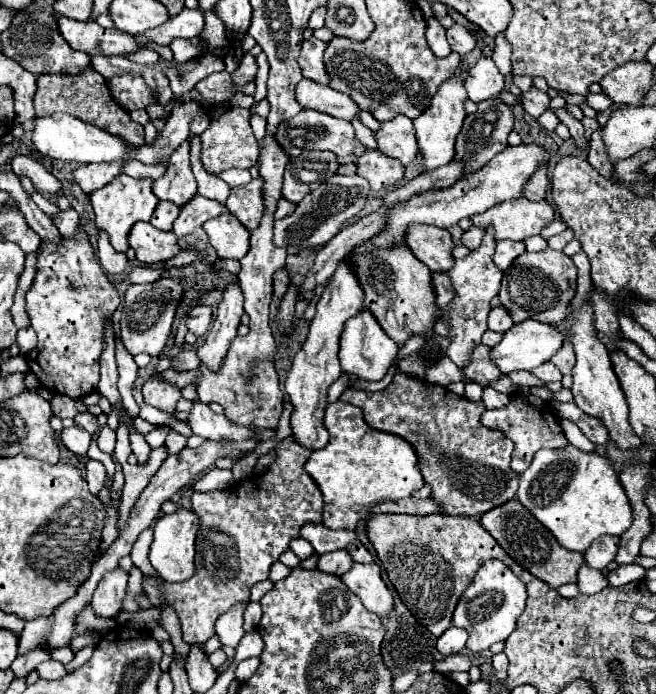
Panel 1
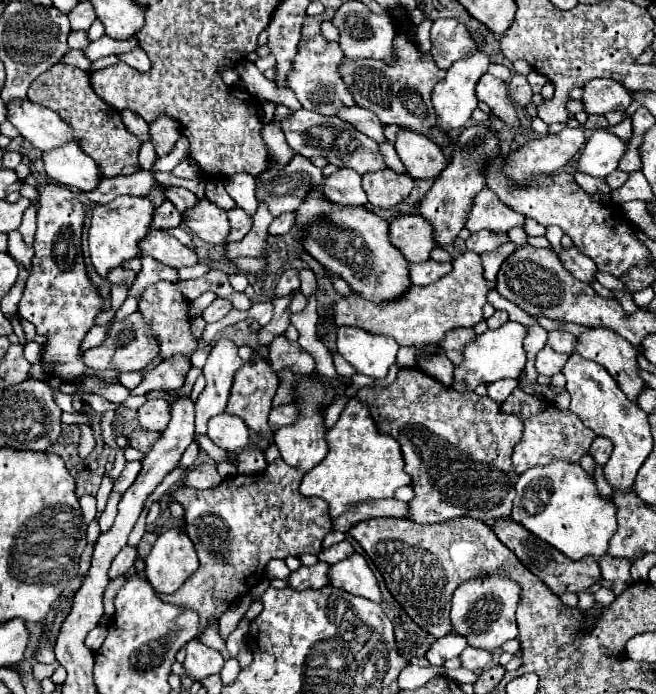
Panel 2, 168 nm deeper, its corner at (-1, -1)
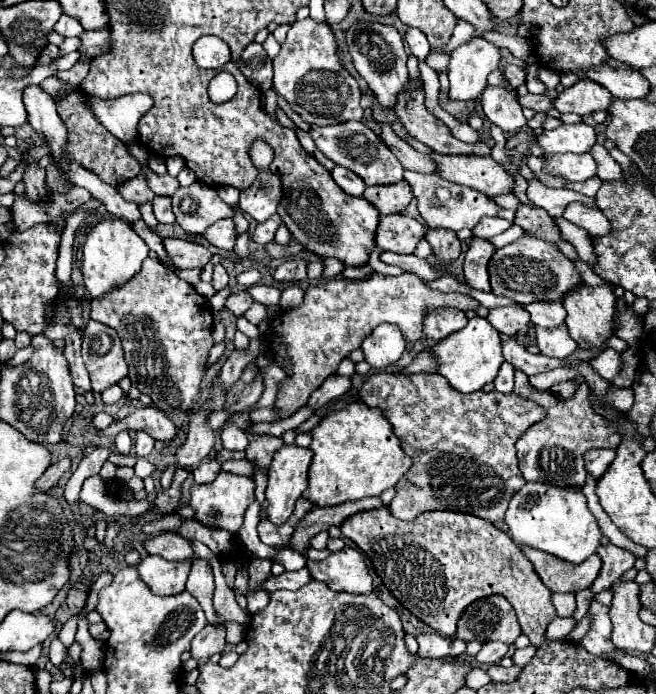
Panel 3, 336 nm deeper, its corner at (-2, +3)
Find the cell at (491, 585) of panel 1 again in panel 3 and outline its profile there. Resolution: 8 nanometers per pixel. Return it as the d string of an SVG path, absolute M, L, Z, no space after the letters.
M489 595L471 603L457 625L457 637L463 641L503 641L511 645L519 635L521 627L515 609L501 595Z

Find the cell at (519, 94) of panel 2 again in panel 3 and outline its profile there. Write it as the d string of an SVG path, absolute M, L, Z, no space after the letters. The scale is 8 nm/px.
M505 65L505 69L503 69L503 75L505 75L505 79L507 79L507 83L509 83L509 87L511 89L517 89L521 83L525 83L525 75L523 75L523 69L521 67L517 67L517 65Z

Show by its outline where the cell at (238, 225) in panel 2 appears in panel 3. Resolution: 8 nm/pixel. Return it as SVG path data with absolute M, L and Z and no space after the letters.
M221 219L217 223L213 223L205 233L203 237L217 249L223 249L223 251L231 251L233 245L235 245L235 225L233 225L233 219Z

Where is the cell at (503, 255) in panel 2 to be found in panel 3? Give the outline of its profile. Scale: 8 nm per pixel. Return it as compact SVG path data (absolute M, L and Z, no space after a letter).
M473 237L465 255L465 265L463 265L463 275L471 289L479 289L479 291L491 289L487 263L493 253L495 253L495 247L489 241L481 237Z

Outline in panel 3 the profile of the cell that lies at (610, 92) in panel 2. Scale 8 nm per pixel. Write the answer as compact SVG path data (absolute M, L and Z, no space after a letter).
M579 79L575 85L567 87L553 99L553 109L559 113L577 113L581 117L595 111L607 109L611 103L611 93L589 79Z

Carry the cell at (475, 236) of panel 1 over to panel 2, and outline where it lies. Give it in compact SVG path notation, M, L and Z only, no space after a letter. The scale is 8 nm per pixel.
M476 231L466 239L466 247L468 247L468 251L482 255L482 253L498 249L506 241L508 241L508 235L498 235L492 231Z

